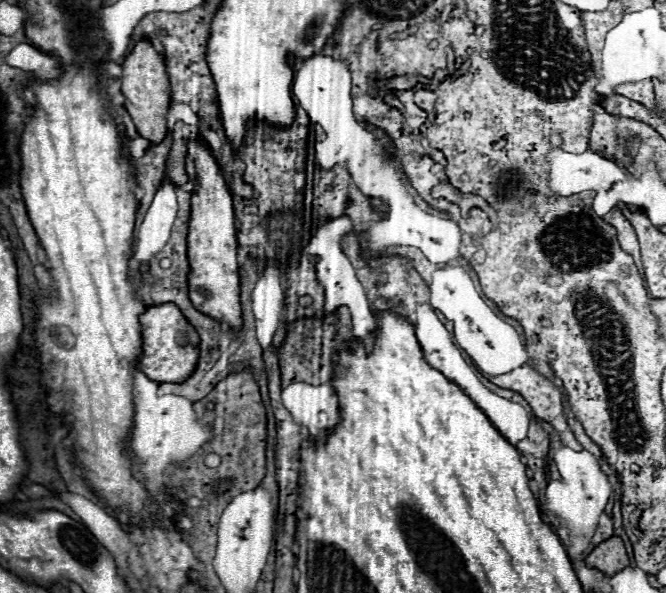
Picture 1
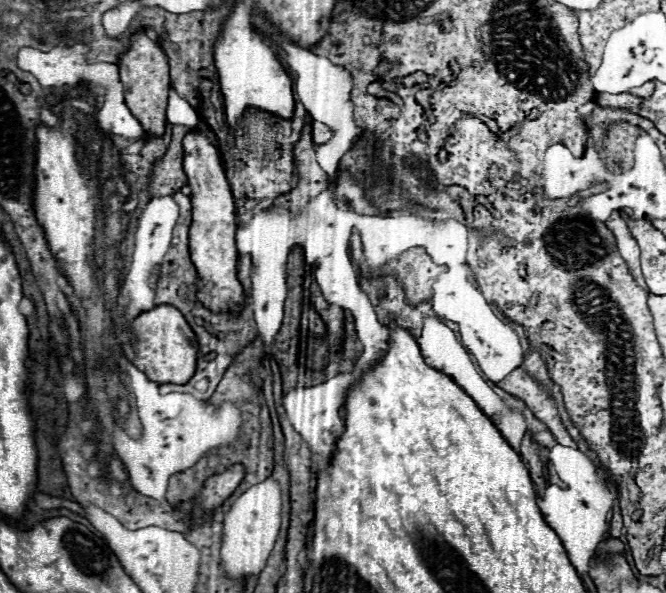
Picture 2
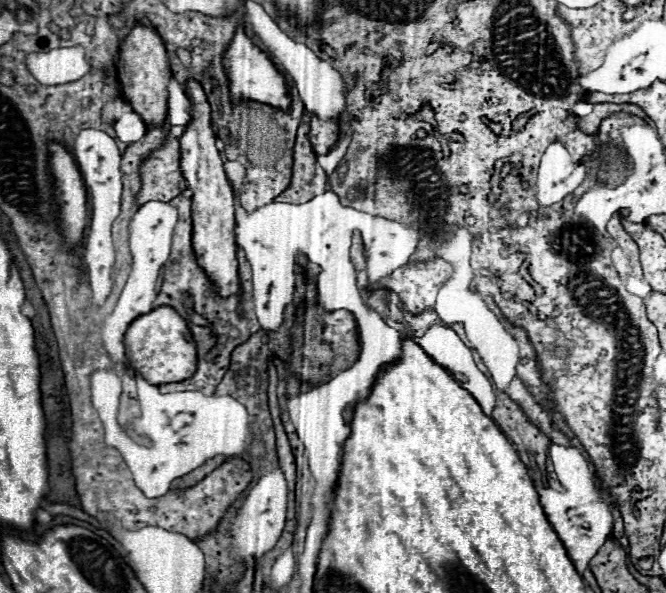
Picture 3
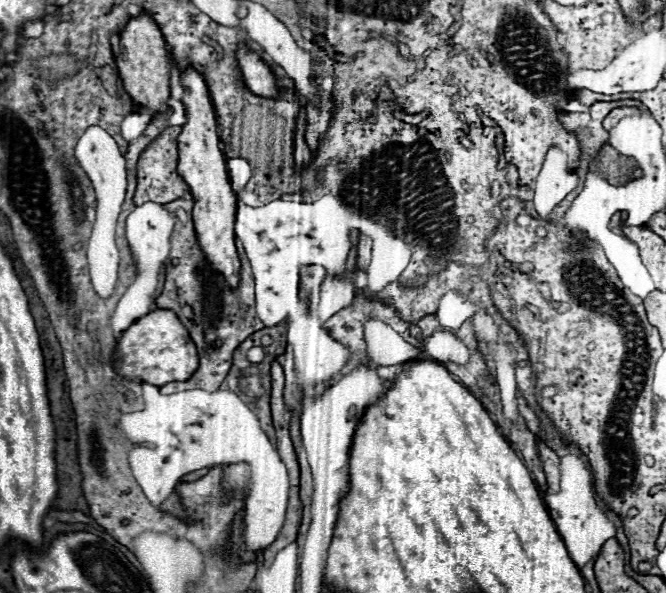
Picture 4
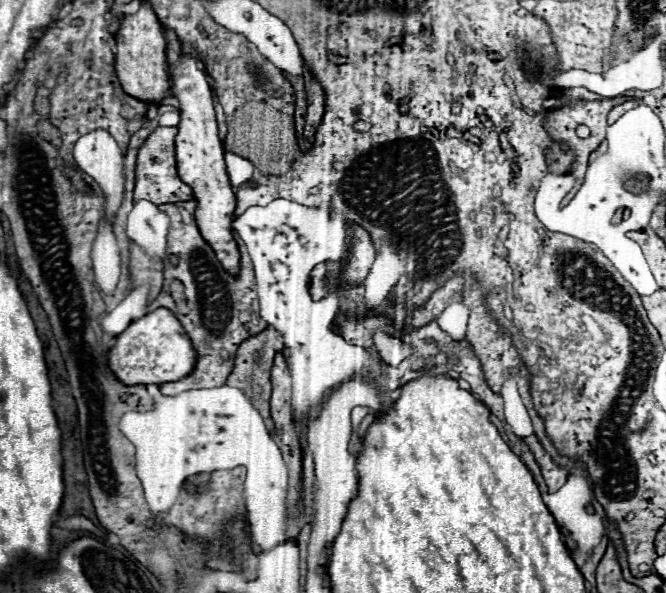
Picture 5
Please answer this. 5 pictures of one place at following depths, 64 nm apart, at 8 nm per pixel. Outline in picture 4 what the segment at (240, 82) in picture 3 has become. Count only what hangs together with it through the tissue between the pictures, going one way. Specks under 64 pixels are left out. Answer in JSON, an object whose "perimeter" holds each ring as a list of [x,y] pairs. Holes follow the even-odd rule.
{"perimeter":[[[248,48],[238,50],[238,64],[244,76],[246,86],[256,94],[264,98],[278,98],[278,86],[270,72],[270,68],[258,58],[258,54],[250,52]]]}

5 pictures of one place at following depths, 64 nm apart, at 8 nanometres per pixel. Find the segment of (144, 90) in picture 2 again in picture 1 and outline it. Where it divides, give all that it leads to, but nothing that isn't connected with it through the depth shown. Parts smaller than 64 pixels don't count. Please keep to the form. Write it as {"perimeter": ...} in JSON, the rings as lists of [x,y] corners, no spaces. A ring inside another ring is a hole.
{"perimeter":[[[150,40],[136,42],[134,50],[124,58],[120,82],[122,82],[122,92],[126,96],[124,106],[130,112],[140,136],[150,142],[162,142],[168,130],[166,112],[170,106],[170,82],[168,82],[164,58],[156,52]]]}

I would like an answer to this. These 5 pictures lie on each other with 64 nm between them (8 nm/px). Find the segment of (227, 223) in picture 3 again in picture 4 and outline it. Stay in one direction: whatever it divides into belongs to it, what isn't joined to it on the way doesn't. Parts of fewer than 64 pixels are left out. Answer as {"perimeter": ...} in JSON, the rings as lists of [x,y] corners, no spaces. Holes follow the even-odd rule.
{"perimeter":[[[188,66],[180,74],[180,86],[184,88],[182,102],[186,108],[186,124],[182,124],[182,132],[178,136],[178,174],[190,186],[194,196],[194,226],[198,234],[198,242],[206,260],[214,270],[218,270],[226,282],[236,288],[240,282],[240,258],[234,244],[234,218],[236,218],[236,194],[230,188],[230,180],[224,168],[224,154],[218,148],[216,134],[216,118],[210,102],[210,92],[206,88],[204,78]]]}

